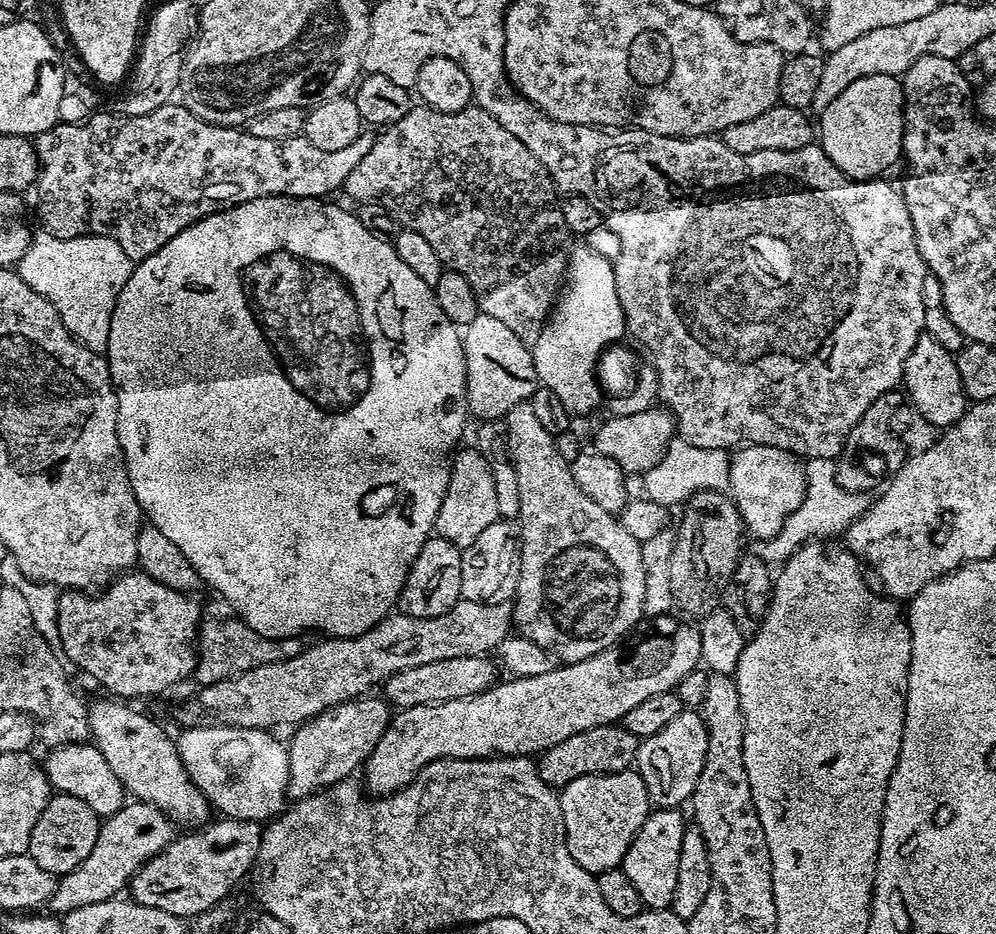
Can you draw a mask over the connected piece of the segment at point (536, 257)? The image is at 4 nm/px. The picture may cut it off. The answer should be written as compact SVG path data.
M412 106L400 121L389 124L379 134L381 134L380 137L377 135L373 139L372 148L366 154L366 158L362 158L362 162L358 162L358 166L350 170L350 176L346 178L342 189L343 195L346 194L350 199L356 200L357 205L382 206L395 218L400 228L409 228L414 230L414 234L422 234L422 238L426 238L426 242L434 246L434 254L438 254L445 269L462 274L466 282L470 282L470 290L474 290L474 298L483 315L501 320L507 328L514 330L514 334L518 334L518 338L524 344L529 346L536 344L561 295L570 255L570 243L568 244L570 233L562 218L562 210L558 203L558 189L553 184L548 171L542 166L542 162L538 162L538 158L534 158L534 154L530 154L530 150L526 150L526 146L522 146L522 142L518 142L518 138L514 138L514 134L510 134L506 126L502 126L502 122L490 118L486 110L475 106L459 110Z

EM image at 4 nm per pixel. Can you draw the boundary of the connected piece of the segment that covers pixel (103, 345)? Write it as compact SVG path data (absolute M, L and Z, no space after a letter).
M43 230L32 232L32 241L22 254L18 271L30 287L42 294L58 310L60 320L88 348L103 353L108 347L112 311L122 286L130 278L133 260L126 250L105 236L54 238Z

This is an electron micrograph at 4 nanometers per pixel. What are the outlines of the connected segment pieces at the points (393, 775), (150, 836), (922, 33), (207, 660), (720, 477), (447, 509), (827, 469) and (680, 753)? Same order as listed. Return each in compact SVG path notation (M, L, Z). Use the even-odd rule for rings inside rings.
M676 628L672 632L672 636L652 636L649 640L644 640L628 657L624 660L623 647L613 646L602 650L598 654L594 654L585 660L579 660L573 664L561 663L559 666L554 666L546 673L534 674L533 676L516 676L515 678L508 678L510 680L497 683L495 686L488 689L486 692L479 692L473 696L466 698L454 698L450 702L438 702L437 704L423 704L422 706L414 706L413 708L405 708L397 711L395 715L389 719L388 729L382 734L382 738L377 744L372 747L372 752L368 755L366 761L366 769L368 768L368 784L366 780L366 788L369 793L375 794L377 797L386 796L393 792L397 792L399 788L404 788L411 780L416 779L416 776L422 769L428 765L432 760L447 760L449 756L462 758L463 760L479 760L481 758L491 757L493 754L500 756L528 756L535 754L543 754L549 748L553 748L558 742L562 742L566 738L570 738L570 734L578 734L582 730L590 730L594 726L602 726L603 724L614 724L623 721L624 715L630 710L634 710L634 706L638 706L641 702L646 702L646 698L650 698L654 694L662 694L663 692L670 692L679 689L680 683L691 674L697 667L701 667L702 659L702 642L700 641L699 631L693 628Z
M139 802L125 803L113 816L107 817L100 825L98 842L94 842L94 850L86 862L82 862L65 876L59 877L56 893L50 901L51 911L56 914L67 914L82 906L90 906L94 902L106 902L119 897L120 892L129 887L132 875L150 858L171 844L174 839L173 821L162 810L152 804Z
M942 2L936 9L931 10L930 14L925 14L922 18L916 18L910 22L902 22L896 26L882 26L881 29L870 30L861 37L854 38L852 42L837 48L833 52L824 56L822 66L822 79L818 81L818 94L814 94L814 105L822 110L827 104L832 102L846 88L850 82L854 82L863 76L873 76L875 72L884 72L887 76L903 77L904 71L918 58L923 56L937 56L947 60L956 60L964 52L964 37L971 36L978 26L978 13L980 10L976 4L948 4Z
M239 618L232 620L226 621L225 624L214 625L208 633L205 631L199 637L198 659L194 673L197 685L203 686L222 682L226 678L242 674L246 670L254 670L258 666L266 666L279 660L294 658L294 654L303 652L306 647L305 641L300 641L299 635L289 634L283 638L263 636L254 631L243 620Z
M683 438L673 439L664 457L643 473L644 488L649 500L667 506L683 505L696 492L723 492L728 485L729 453L722 448L699 448Z
M461 447L453 455L448 469L448 489L442 498L442 506L436 515L435 531L442 538L446 538L457 548L463 550L486 530L495 520L501 519L498 510L498 497L494 490L494 474L482 458L482 454L477 452L475 447Z
M811 458L804 465L804 473L808 476L808 489L796 510L786 518L779 533L766 539L759 545L758 555L769 562L783 562L799 550L802 545L820 538L823 532L841 533L867 510L870 500L865 493L847 492L836 481L836 460Z
M682 711L674 722L662 726L658 734L643 737L635 767L648 787L649 801L656 808L680 808L691 801L706 762L707 749L708 731L699 711Z

